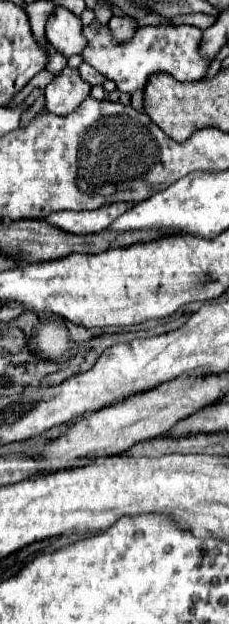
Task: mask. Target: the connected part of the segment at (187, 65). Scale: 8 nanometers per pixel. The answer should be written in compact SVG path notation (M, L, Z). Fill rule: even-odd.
M97 22L89 24L83 28L83 36L87 38L87 46L83 50L83 60L91 64L97 72L101 72L105 78L113 80L117 84L119 92L133 94L137 90L145 90L149 76L157 72L167 72L177 80L201 80L209 68L209 64L199 56L199 40L201 40L201 30L195 26L173 26L173 24L161 24L161 26L141 26L135 30L135 36L125 42L117 44L107 26L101 26Z

